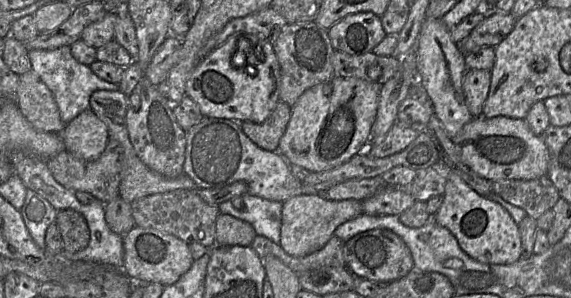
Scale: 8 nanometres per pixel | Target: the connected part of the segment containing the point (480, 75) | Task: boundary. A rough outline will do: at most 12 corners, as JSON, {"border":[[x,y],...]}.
{"border":[[467,69],[463,91],[473,117],[482,116],[491,71]]}

